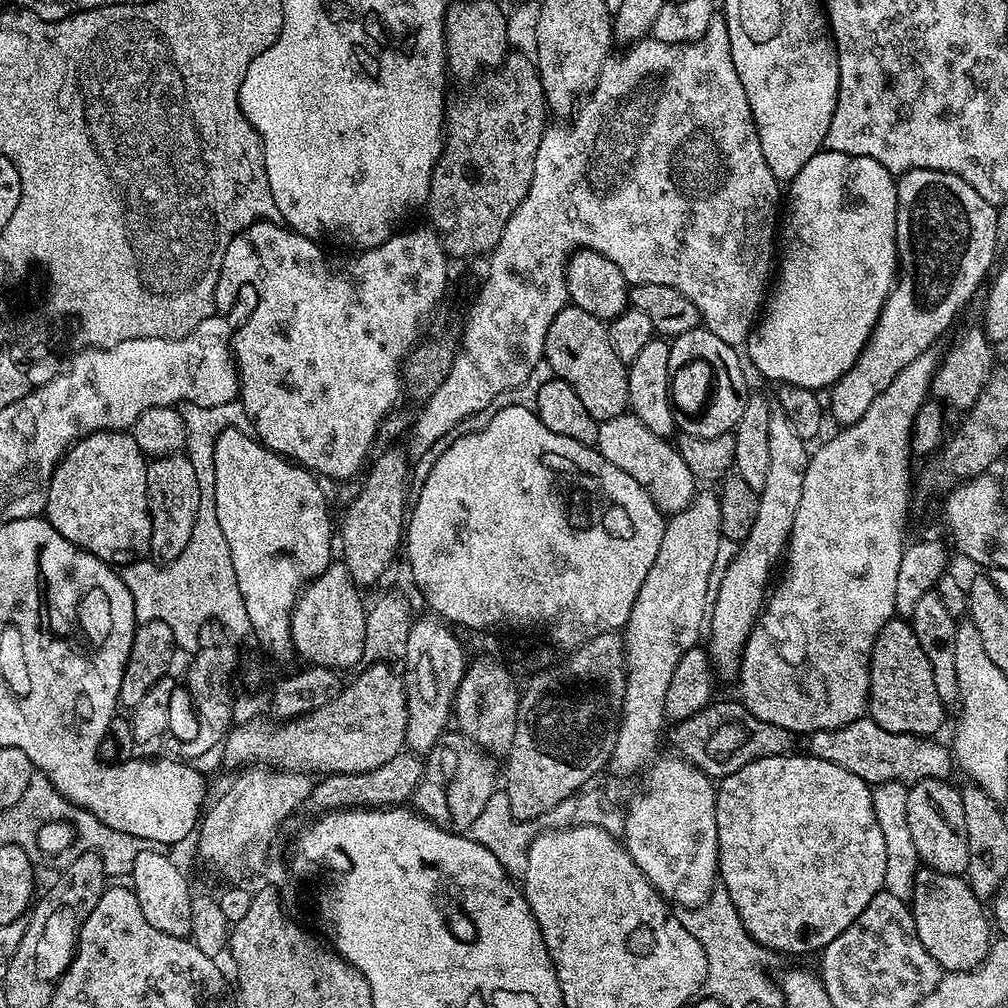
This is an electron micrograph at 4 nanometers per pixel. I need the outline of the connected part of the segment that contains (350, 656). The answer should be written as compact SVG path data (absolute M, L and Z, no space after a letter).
M333 562L320 576L308 581L306 587L296 597L296 607L292 610L292 647L295 655L305 656L309 665L317 668L355 669L363 658L363 642L366 637L366 603L360 597L361 589L350 578L343 563Z

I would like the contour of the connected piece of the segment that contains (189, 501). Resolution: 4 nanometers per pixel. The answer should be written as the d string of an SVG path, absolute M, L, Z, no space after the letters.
M184 454L155 457L146 467L148 511L152 513L151 555L157 561L178 558L186 547L198 511L197 476Z

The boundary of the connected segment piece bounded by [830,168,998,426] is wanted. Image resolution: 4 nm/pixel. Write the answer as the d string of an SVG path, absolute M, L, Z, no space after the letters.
M915 168L914 170L903 173L903 175L896 180L896 254L898 257L898 279L891 294L889 294L887 300L884 301L884 309L878 318L876 329L873 330L871 339L868 340L867 347L864 348L862 354L856 359L852 369L850 369L840 381L833 384L830 389L830 395L832 395L830 416L831 419L833 416L833 418L837 420L837 425L847 426L854 422L858 422L858 418L862 418L862 414L866 414L866 410L870 410L870 402L874 402L874 398L878 398L878 394L882 390L886 390L886 386L890 386L890 382L894 382L896 375L898 375L898 373L910 362L914 362L919 356L925 355L925 353L929 351L928 347L930 347L931 344L951 326L952 319L963 310L964 303L966 303L967 300L979 290L980 283L982 283L982 288L986 277L993 271L994 261L997 259L997 215L997 205L986 202L986 198L982 198L982 194L978 194L978 190L974 190L974 186L970 186L963 180L963 178L950 174L949 172L939 172L938 170L930 170L929 168Z

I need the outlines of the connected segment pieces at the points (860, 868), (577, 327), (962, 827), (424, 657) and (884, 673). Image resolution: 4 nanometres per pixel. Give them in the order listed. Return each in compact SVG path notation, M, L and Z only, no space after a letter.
M797 754L763 756L754 762L750 762L746 766L742 766L742 770L738 770L734 774L723 777L723 779L719 781L716 789L716 825L718 826L718 854L720 855L718 861L718 880L723 888L730 894L730 902L734 902L734 910L738 910L738 914L742 918L742 926L752 935L753 940L760 945L761 949L768 950L768 948L773 948L776 952L815 952L816 954L823 950L828 943L833 942L834 938L838 938L838 936L862 914L866 906L869 905L870 900L883 889L884 879L886 878L886 841L882 838L882 829L878 827L878 818L874 818L872 788L865 780L858 778L858 774L854 774L850 770L838 766L835 762L826 762L825 760L818 759L817 756L810 756L807 754L801 754L801 756L796 755Z
M575 306L564 307L546 330L544 360L548 362L555 379L565 380L570 382L570 386L574 386L574 394L578 394L582 406L586 406L586 410L590 410L596 420L603 422L618 418L629 411L627 367L620 361L618 354L614 354L614 346L610 346L605 321L594 318L594 314L586 314L586 310Z
M920 780L911 785L906 798L906 822L923 867L950 876L964 876L967 870L966 815L961 789L950 785L948 780Z
M430 617L415 619L409 628L403 657L404 692L407 695L407 722L404 734L409 751L426 754L447 731L461 678L464 677L466 655L455 632L447 623Z
M907 619L888 620L876 636L870 662L866 712L882 730L925 738L935 737L944 720L946 705L938 698L938 690L934 690L930 662L918 638L914 638L914 630Z

